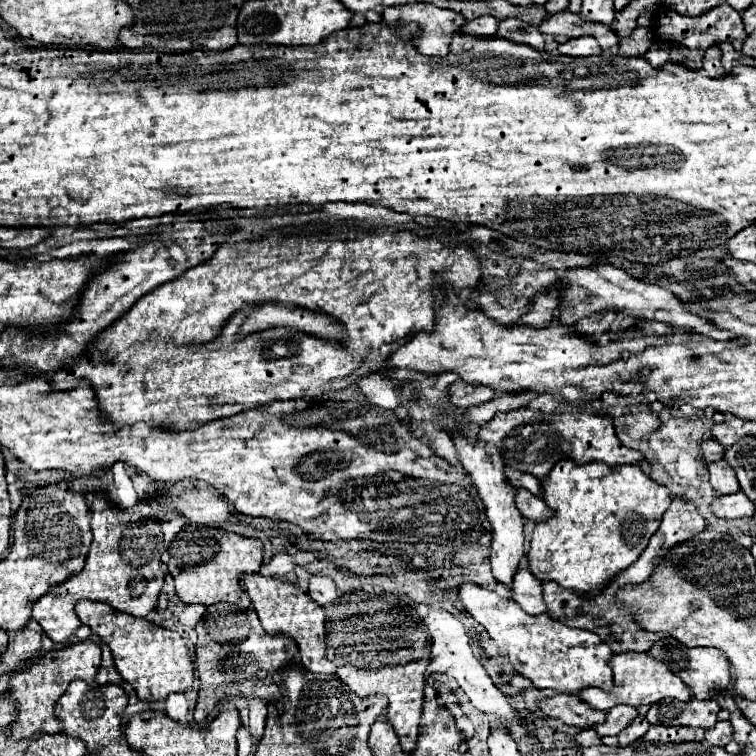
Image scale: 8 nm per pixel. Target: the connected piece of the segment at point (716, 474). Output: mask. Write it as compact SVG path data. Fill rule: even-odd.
M726 459L710 463L708 471L710 471L710 483L718 493L728 495L728 493L740 491L738 479L734 477L734 469L730 469L730 465L726 465Z

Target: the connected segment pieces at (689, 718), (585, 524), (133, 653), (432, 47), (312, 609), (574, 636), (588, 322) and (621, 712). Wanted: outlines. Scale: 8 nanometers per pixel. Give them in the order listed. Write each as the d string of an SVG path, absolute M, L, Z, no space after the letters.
M666 699L654 703L646 713L646 719L652 725L688 725L688 727L712 729L716 725L718 711L720 705L714 699L708 701L692 699L688 703Z
M560 461L542 481L542 489L544 501L556 515L536 525L528 551L528 569L542 583L556 581L582 597L598 595L618 573L628 569L640 557L652 533L658 531L662 515L672 501L670 491L646 477L638 465L610 467L606 463L576 465L574 461Z
M80 599L76 603L76 615L84 625L92 627L92 631L100 635L100 639L110 647L118 673L136 689L138 699L164 701L170 693L188 691L192 687L194 681L192 659L188 655L186 643L177 632L90 599Z
M410 3L400 7L390 7L382 13L386 25L400 27L404 23L416 23L420 27L420 39L416 49L422 55L444 57L450 51L452 35L460 31L466 23L460 13L450 9L438 9L432 3Z
M242 573L240 575L240 585L246 589L246 593L252 599L252 607L256 607L256 613L264 625L264 629L270 635L288 635L296 639L300 655L302 655L302 665L304 669L312 673L334 673L336 665L326 659L326 635L324 635L324 609L312 601L308 593L298 589L294 583L286 583L274 577L262 577L260 573Z
M460 585L460 601L466 611L498 641L514 669L528 677L536 689L552 689L558 693L580 693L586 687L612 691L612 669L608 665L614 655L602 639L584 629L572 629L554 621L550 615L528 615L512 599L500 597L478 585Z
M610 309L610 311L598 311L598 313L592 313L590 317L582 317L576 325L574 325L574 331L578 333L586 333L588 337L594 337L594 341L606 333L612 325L612 321L616 319L618 311Z
M616 705L614 709L610 709L606 713L606 721L602 725L596 725L596 733L600 737L604 735L618 735L622 729L626 729L626 725L630 725L630 721L634 721L634 717L638 717L638 707L630 707L630 705Z

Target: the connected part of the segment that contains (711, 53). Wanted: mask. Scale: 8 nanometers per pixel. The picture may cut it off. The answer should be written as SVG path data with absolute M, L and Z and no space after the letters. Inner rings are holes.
M710 47L710 49L706 51L706 55L704 55L704 69L706 69L706 71L718 71L718 69L722 67L720 57L722 57L720 49L718 49L718 47Z

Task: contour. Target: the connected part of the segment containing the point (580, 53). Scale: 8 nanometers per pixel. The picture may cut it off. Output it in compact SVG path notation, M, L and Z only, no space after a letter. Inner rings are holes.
M580 37L580 39L570 39L564 45L558 45L560 55L570 55L570 57L590 57L590 55L600 55L602 49L594 37Z

